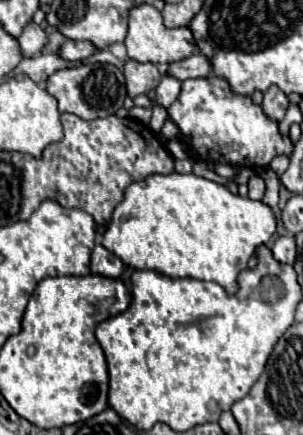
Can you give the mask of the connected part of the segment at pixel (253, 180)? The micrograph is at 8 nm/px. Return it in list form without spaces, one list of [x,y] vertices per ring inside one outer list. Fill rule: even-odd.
[[[258,174],[250,176],[250,180],[248,180],[248,196],[250,196],[250,198],[254,198],[254,200],[262,200],[264,190],[266,190],[264,180],[262,180]]]

